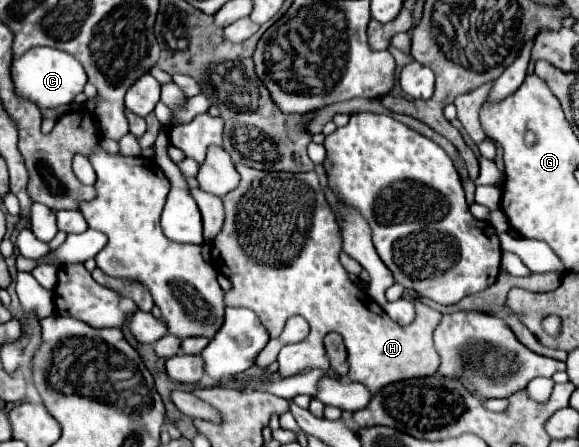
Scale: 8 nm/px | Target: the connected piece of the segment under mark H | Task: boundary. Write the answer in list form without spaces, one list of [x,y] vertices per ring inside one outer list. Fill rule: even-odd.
[[[236,164],[236,170],[240,174],[240,186],[230,194],[226,194],[224,198],[226,222],[222,232],[212,242],[212,264],[220,274],[224,274],[232,282],[232,288],[224,294],[226,306],[242,306],[254,310],[262,320],[262,324],[268,328],[272,338],[282,334],[284,324],[290,316],[298,314],[308,320],[310,334],[302,342],[288,344],[280,350],[278,374],[282,376],[300,374],[302,370],[310,370],[312,366],[328,368],[324,336],[328,332],[338,332],[344,338],[348,350],[348,364],[350,364],[348,378],[374,390],[374,394],[380,392],[384,386],[400,380],[432,376],[438,370],[440,362],[438,352],[434,350],[432,332],[438,326],[442,314],[422,302],[414,302],[416,320],[408,326],[400,326],[370,296],[366,296],[356,284],[352,284],[348,272],[340,264],[340,250],[342,250],[340,228],[336,224],[330,206],[326,206],[326,198],[318,184],[316,172],[304,174],[262,172],[248,168],[244,164]]]

